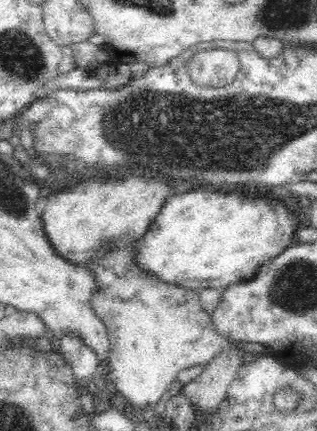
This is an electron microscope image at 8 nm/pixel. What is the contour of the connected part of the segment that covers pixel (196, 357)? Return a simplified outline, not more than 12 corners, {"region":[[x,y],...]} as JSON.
{"region":[[106,238],[87,268],[108,378],[142,410],[178,372],[238,346],[198,290]]}

